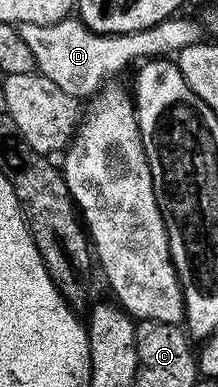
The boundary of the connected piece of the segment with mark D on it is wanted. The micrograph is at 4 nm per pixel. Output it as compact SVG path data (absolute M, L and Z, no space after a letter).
M76 17L38 27L22 23L17 27L17 32L19 37L23 37L24 44L31 49L31 57L35 57L39 74L47 77L47 81L55 81L55 85L59 85L63 93L78 101L85 101L117 77L124 67L132 68L141 60L173 57L177 52L187 49L187 45L202 42L202 24L198 20L196 23L193 19L181 18L164 19L159 25L151 25L130 35L100 35L87 30Z

